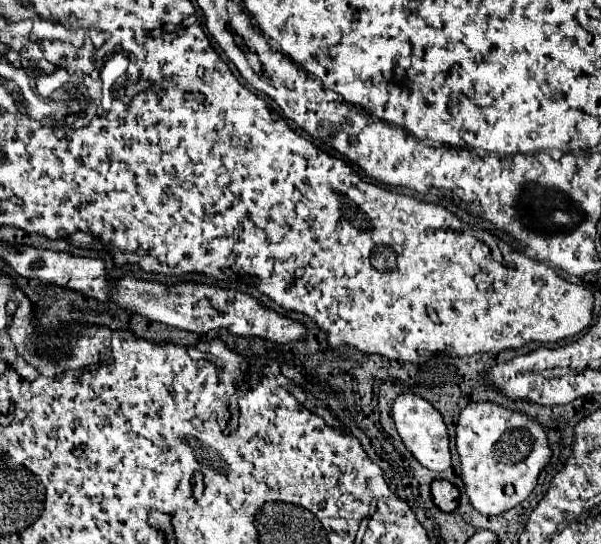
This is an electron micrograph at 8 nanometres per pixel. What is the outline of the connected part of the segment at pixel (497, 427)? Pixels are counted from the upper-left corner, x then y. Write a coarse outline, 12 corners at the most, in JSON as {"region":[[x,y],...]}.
{"region":[[493,403],[457,423],[481,515],[525,501],[551,459],[543,427]]}

